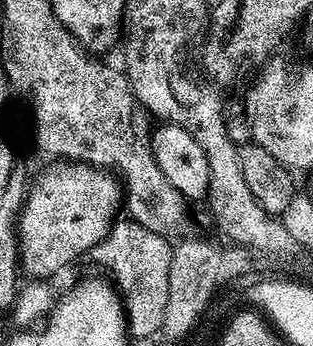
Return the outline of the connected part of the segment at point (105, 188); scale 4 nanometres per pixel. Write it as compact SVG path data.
M58 160L53 164L55 166L48 167L25 195L16 223L21 269L28 270L38 280L53 279L53 274L60 273L69 262L76 261L81 254L89 255L94 246L109 236L124 202L123 187L113 173L79 161Z

